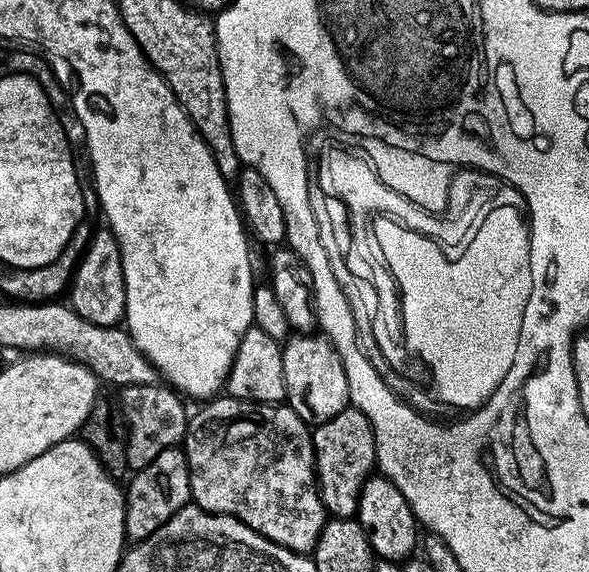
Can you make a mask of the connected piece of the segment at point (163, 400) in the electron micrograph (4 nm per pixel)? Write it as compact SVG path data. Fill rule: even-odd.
M164 384L124 386L120 394L120 409L126 424L126 465L131 471L137 472L148 468L148 464L152 464L160 452L177 447L185 439L187 403Z

